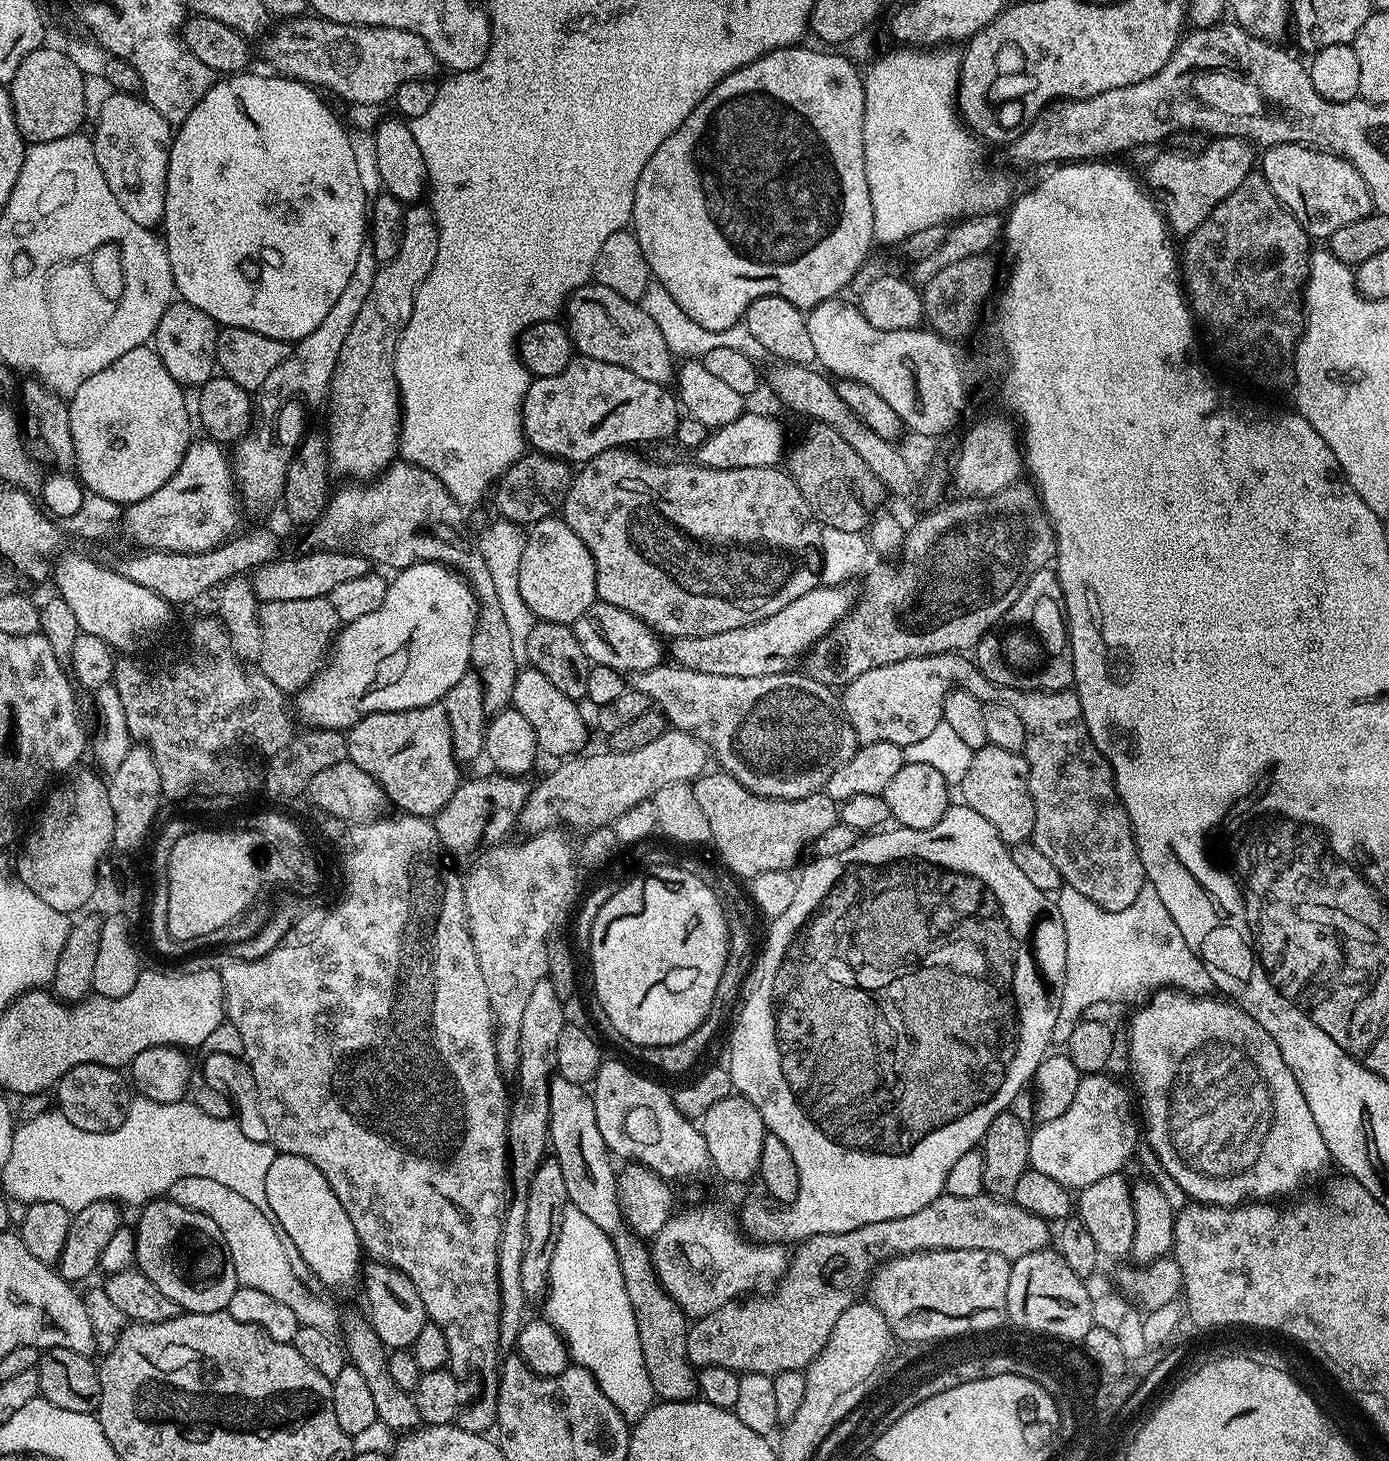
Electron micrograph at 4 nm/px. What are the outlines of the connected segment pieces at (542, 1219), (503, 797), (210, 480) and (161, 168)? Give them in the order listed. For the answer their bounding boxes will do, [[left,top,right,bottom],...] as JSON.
[[522,1158,567,1301],[434,773,532,864],[122,438,241,552],[91,91,174,229]]

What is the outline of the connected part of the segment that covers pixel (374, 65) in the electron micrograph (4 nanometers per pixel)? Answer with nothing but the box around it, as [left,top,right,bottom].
[264,14,438,106]

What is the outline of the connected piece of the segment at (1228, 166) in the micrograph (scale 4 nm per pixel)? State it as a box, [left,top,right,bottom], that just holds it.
[1146,136,1254,238]

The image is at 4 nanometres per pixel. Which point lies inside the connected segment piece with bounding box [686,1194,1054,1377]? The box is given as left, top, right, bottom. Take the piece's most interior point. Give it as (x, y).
(782, 1332)

